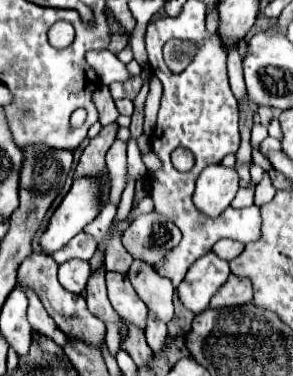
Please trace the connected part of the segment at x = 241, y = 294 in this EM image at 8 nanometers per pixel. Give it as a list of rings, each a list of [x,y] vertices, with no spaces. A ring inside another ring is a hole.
[[[231,273],[229,279],[225,281],[225,285],[221,285],[221,289],[213,295],[211,307],[213,309],[219,309],[219,307],[243,305],[247,301],[253,301],[251,281],[247,277],[237,277],[237,275]]]

